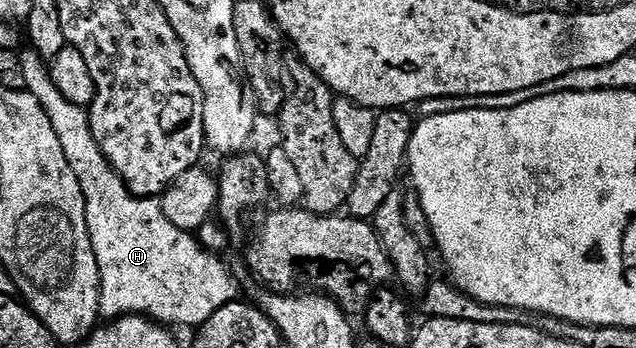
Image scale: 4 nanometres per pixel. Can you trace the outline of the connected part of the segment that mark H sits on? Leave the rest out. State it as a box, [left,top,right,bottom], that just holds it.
[21,50,240,330]

